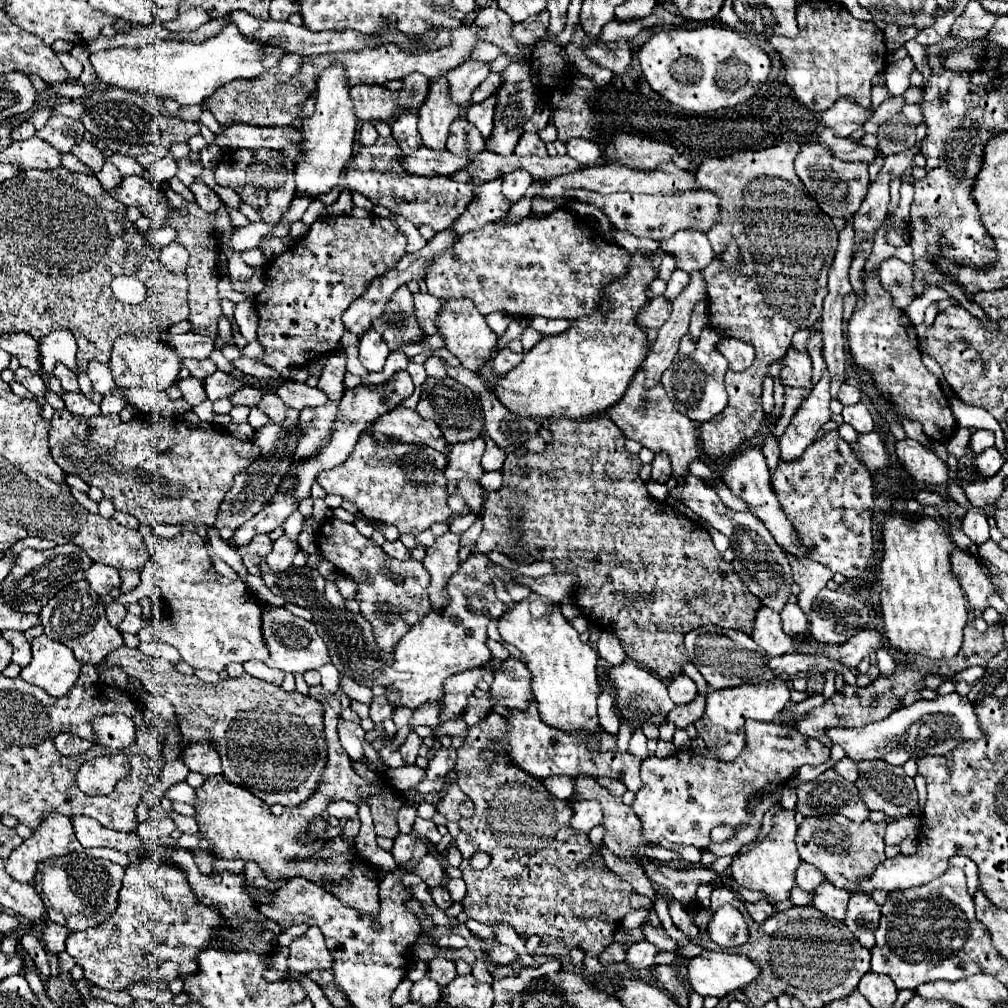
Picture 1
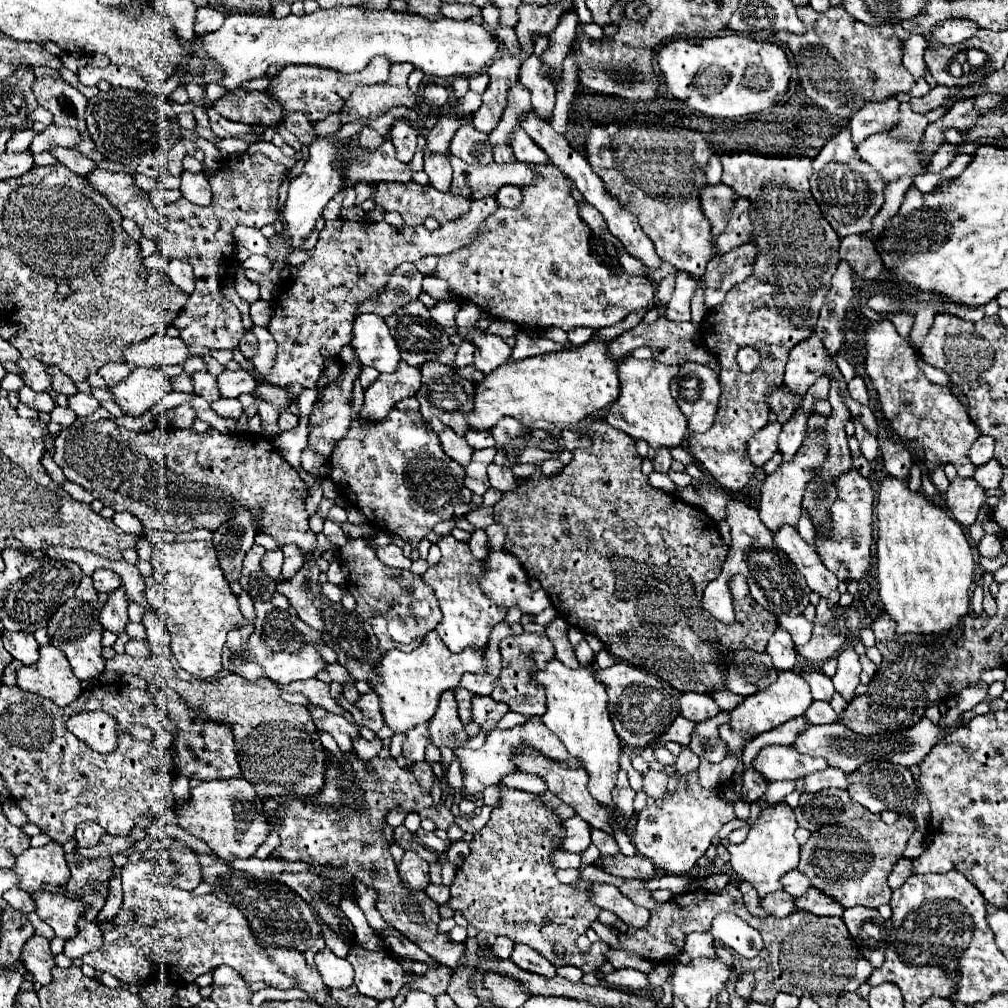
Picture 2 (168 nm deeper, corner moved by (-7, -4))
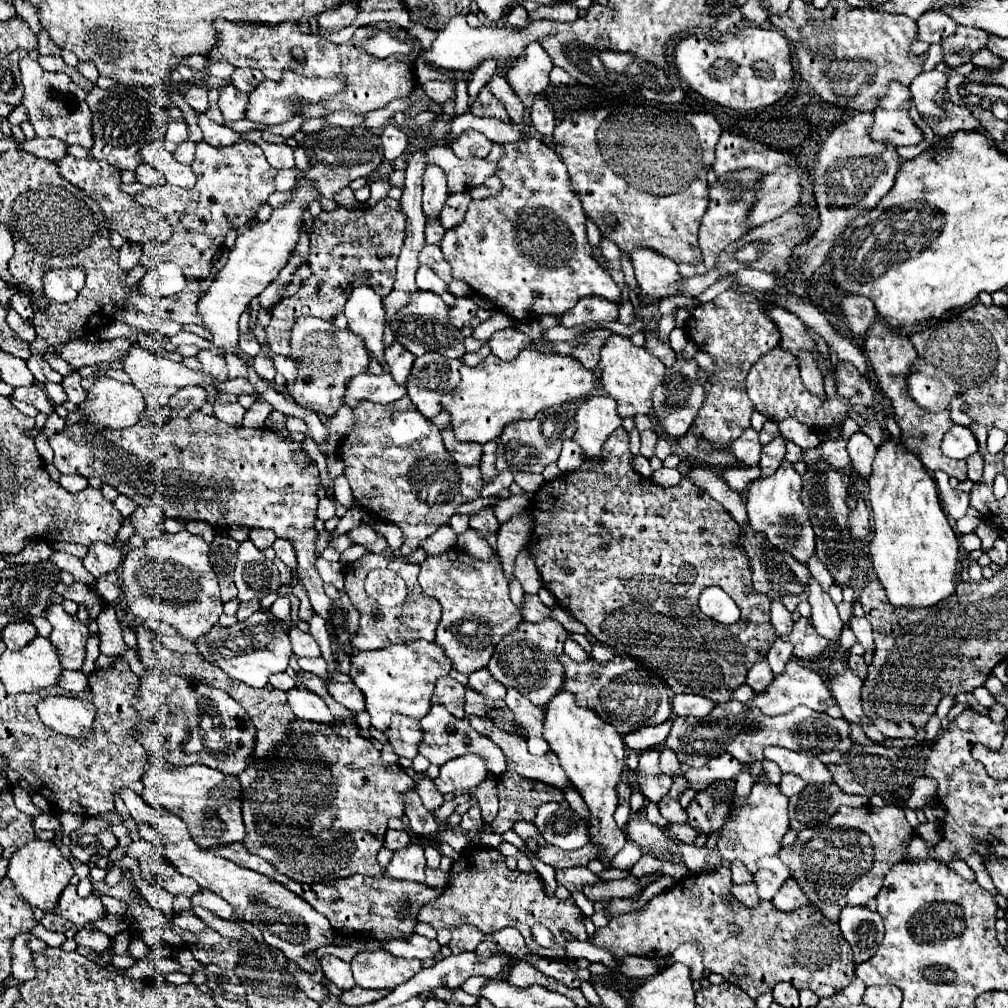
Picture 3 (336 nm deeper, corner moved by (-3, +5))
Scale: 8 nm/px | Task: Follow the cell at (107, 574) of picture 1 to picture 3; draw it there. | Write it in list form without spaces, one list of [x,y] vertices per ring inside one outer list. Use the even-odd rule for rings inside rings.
[[[94,543],[88,549],[88,555],[82,561],[84,561],[84,567],[94,577],[102,577],[102,575],[118,569],[118,565],[122,561],[122,555],[120,555],[118,549],[110,547],[108,543]]]

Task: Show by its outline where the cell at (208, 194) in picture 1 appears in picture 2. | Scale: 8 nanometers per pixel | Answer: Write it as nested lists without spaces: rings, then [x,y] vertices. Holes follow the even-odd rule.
[[[182,172],[182,186],[180,192],[186,200],[200,204],[200,206],[208,206],[212,202],[212,192],[210,192],[210,184],[206,180],[204,174],[190,174],[190,172]]]

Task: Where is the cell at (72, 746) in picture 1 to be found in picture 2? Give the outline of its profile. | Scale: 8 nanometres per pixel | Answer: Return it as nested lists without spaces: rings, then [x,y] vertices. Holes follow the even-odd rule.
[[[102,710],[72,716],[68,720],[68,728],[96,752],[108,754],[118,748],[118,720]]]

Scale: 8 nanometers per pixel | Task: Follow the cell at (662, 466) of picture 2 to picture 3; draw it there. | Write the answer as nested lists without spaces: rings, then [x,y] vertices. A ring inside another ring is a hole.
[[[650,429],[640,431],[640,455],[644,455],[646,459],[650,459],[654,455],[654,445],[658,441],[658,435]]]

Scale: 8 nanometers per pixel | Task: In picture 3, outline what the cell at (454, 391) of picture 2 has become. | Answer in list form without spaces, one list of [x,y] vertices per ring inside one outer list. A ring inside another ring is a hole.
[[[424,353],[414,361],[406,391],[424,417],[432,419],[442,411],[440,399],[446,391],[458,385],[460,365],[460,359],[446,359],[438,353]]]

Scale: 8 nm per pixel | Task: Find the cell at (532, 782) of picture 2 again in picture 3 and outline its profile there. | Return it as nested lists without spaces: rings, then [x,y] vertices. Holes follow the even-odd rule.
[[[434,705],[428,715],[420,721],[424,729],[424,737],[420,741],[420,749],[418,753],[424,755],[432,765],[442,765],[450,759],[456,759],[460,755],[466,755],[466,753],[476,753],[480,759],[486,761],[486,767],[490,773],[494,775],[502,775],[506,771],[506,757],[502,755],[500,747],[494,745],[490,739],[478,735],[476,731],[470,727],[470,723],[466,723],[466,719],[454,719],[442,705]]]

